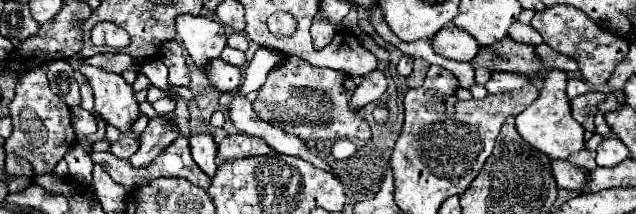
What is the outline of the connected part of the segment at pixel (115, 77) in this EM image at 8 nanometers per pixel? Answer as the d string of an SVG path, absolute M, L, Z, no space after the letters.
M74 55L72 59L68 59L68 63L72 65L72 69L88 77L96 99L94 111L100 113L106 123L128 133L132 121L140 115L132 85L128 85L118 73L110 73L106 69L88 65L82 55Z

